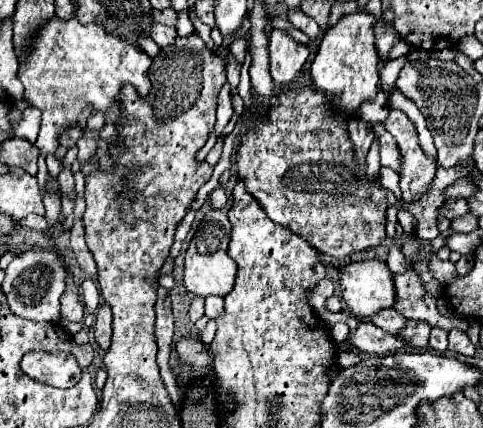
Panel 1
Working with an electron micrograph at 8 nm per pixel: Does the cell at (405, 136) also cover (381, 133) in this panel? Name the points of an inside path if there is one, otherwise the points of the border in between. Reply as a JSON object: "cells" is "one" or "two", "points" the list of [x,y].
{"cells":"two","points":[[384,123],[397,143],[397,150],[399,150],[401,161],[398,172]]}

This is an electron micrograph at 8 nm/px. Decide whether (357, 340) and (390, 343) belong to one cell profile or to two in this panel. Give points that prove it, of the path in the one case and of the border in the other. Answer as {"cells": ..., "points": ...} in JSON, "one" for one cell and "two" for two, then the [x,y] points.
{"cells":"one","points":[[374,346]]}

